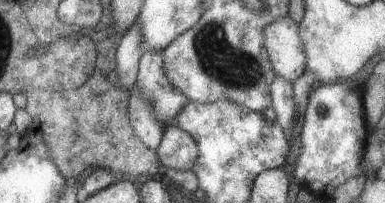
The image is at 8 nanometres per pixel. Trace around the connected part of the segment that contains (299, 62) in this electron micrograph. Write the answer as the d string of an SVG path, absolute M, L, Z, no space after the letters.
M281 17L263 29L264 45L274 73L293 83L306 70L306 56L292 18Z

